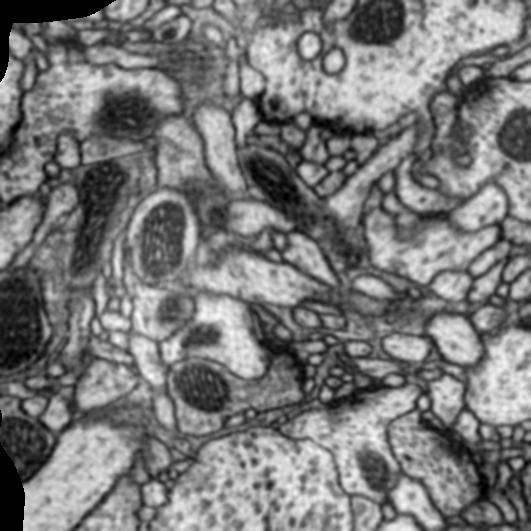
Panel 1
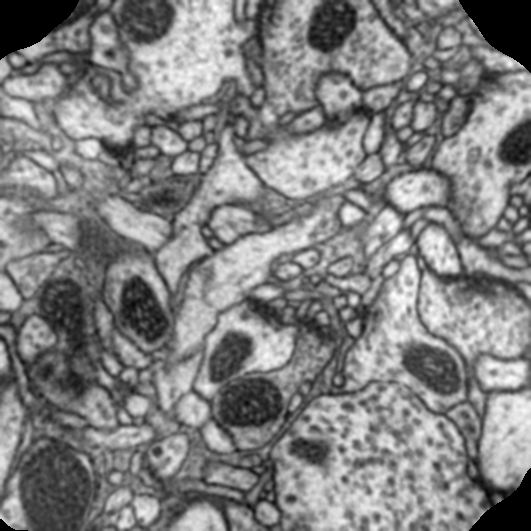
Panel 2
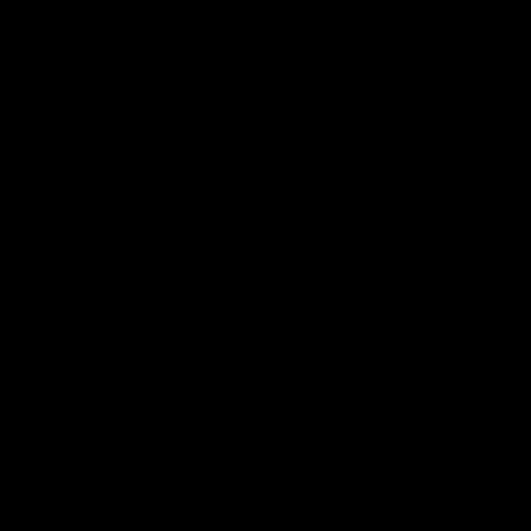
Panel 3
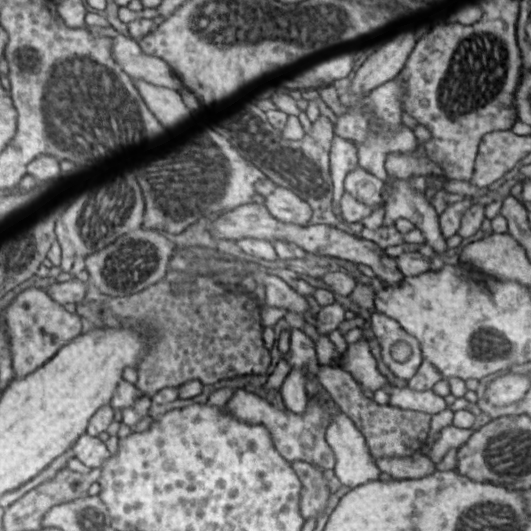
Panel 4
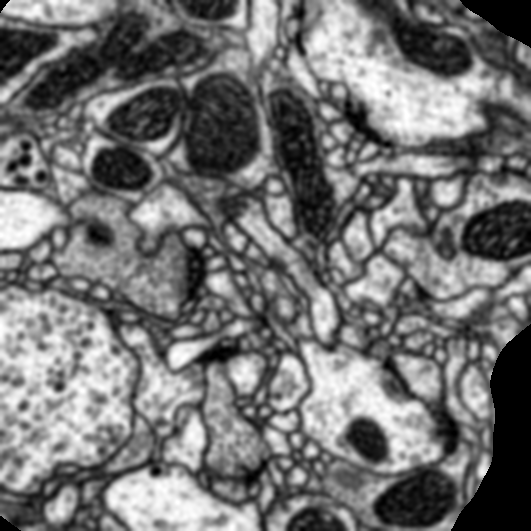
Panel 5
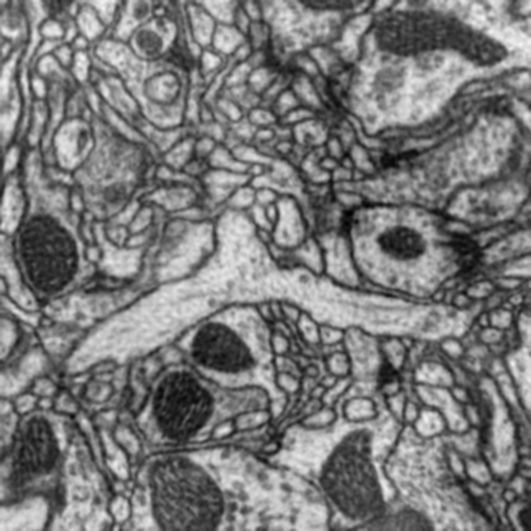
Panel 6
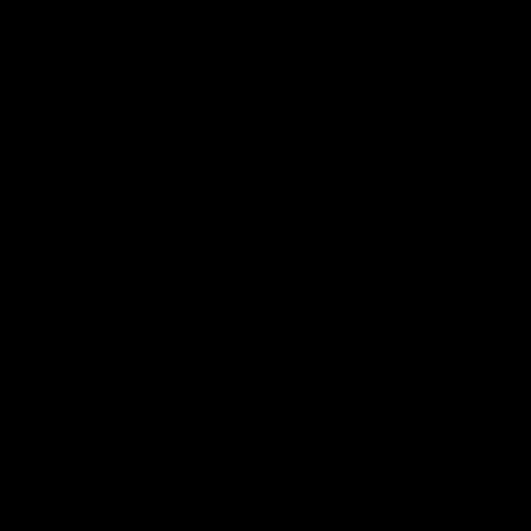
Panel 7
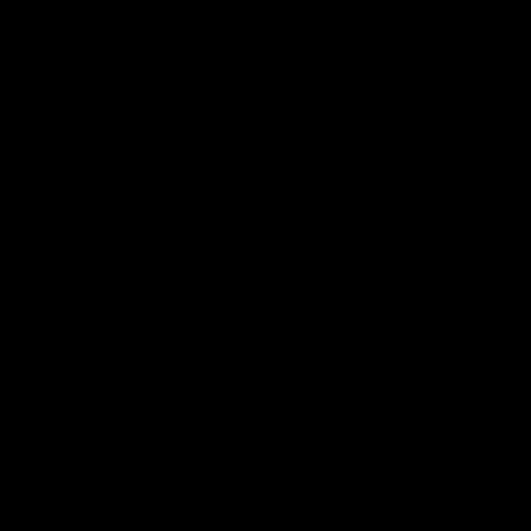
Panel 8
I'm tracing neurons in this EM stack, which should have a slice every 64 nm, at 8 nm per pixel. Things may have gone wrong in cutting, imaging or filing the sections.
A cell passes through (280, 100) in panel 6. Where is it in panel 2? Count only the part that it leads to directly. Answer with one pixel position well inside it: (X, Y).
(141, 138)

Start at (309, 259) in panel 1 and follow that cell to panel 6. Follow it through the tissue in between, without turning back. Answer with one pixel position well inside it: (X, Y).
(291, 228)

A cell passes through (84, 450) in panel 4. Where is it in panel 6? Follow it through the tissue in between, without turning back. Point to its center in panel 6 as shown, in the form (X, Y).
(120, 506)

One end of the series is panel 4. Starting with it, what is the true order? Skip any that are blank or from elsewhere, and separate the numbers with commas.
4, 5, 1, 2, 6

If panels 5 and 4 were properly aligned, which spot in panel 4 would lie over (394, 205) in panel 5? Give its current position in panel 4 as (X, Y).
(367, 128)

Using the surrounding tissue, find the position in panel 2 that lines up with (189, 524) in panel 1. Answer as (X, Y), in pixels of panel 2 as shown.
(314, 518)

